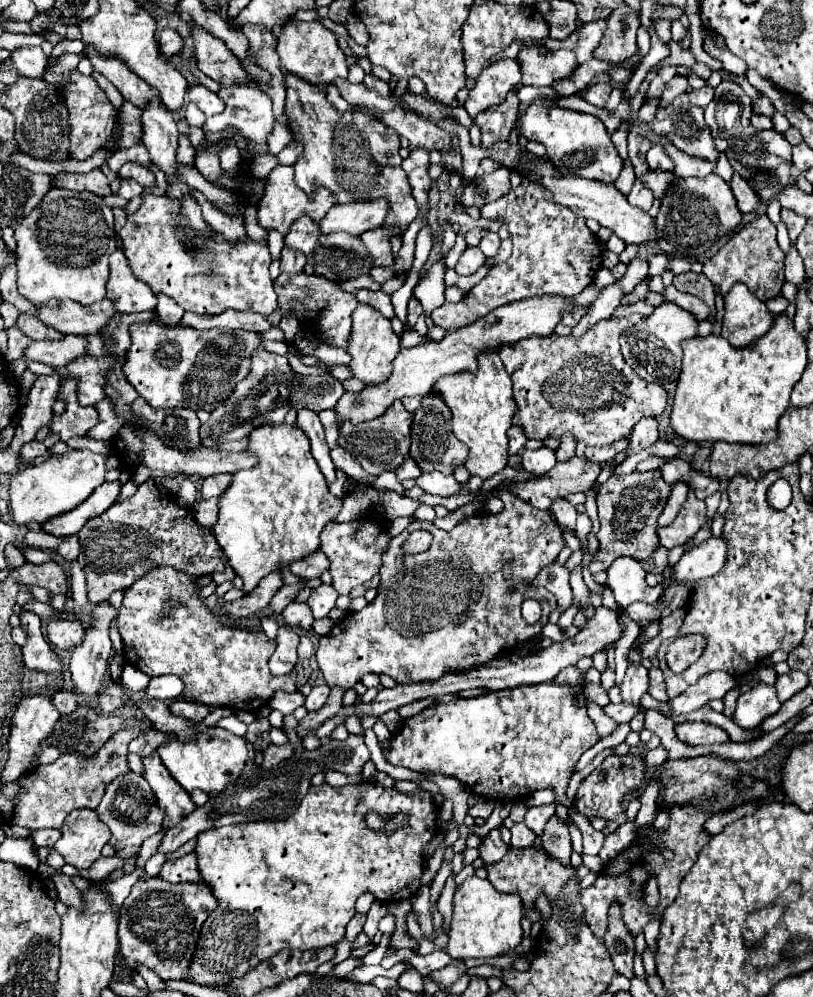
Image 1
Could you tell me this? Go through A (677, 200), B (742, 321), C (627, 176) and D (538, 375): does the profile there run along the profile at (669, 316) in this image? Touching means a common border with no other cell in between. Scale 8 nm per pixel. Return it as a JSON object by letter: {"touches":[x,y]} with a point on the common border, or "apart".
{"A":"apart","B":"apart","C":"apart","D":{"touches":[630,365]}}

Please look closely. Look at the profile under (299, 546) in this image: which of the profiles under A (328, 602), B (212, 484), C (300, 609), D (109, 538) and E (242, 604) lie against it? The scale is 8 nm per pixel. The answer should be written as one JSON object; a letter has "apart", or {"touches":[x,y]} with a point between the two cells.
{"A":"apart","B":{"touches":[227,487]},"C":"apart","D":{"touches":[220,546]},"E":{"touches":[263,578]}}

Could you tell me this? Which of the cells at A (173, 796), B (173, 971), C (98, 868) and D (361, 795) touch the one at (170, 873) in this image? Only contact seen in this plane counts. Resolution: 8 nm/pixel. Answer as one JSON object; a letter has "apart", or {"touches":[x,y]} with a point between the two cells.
{"A":"apart","B":{"touches":[177,882]},"C":"apart","D":{"touches":[197,866]}}

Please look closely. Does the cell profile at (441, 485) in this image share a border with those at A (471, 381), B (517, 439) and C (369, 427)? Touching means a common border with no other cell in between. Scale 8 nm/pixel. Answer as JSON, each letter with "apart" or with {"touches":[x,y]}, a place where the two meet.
{"A":{"touches":[477,476]},"B":"apart","C":"apart"}

